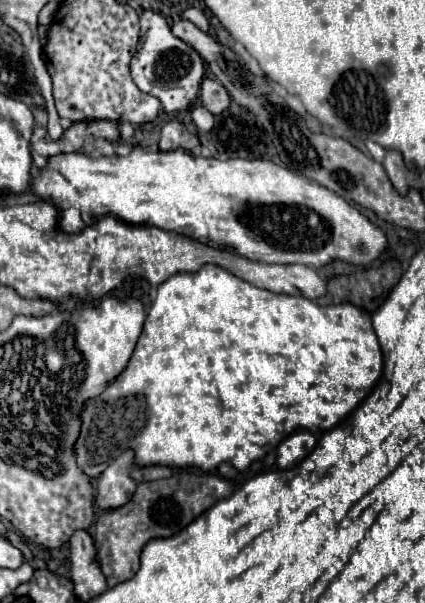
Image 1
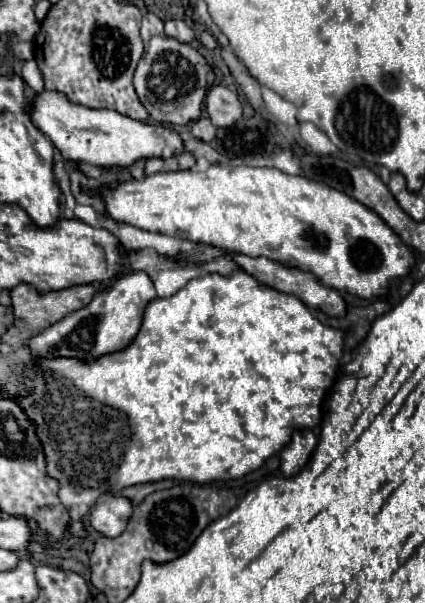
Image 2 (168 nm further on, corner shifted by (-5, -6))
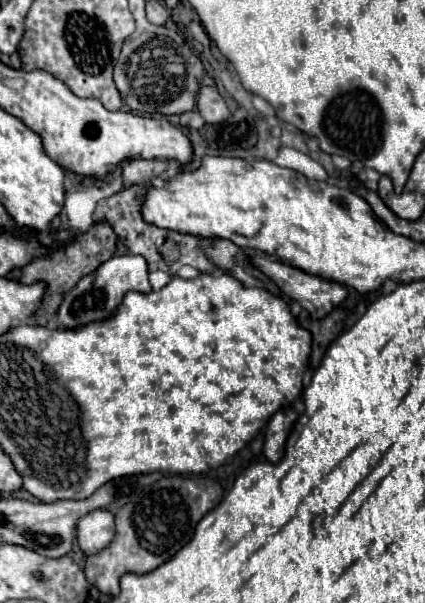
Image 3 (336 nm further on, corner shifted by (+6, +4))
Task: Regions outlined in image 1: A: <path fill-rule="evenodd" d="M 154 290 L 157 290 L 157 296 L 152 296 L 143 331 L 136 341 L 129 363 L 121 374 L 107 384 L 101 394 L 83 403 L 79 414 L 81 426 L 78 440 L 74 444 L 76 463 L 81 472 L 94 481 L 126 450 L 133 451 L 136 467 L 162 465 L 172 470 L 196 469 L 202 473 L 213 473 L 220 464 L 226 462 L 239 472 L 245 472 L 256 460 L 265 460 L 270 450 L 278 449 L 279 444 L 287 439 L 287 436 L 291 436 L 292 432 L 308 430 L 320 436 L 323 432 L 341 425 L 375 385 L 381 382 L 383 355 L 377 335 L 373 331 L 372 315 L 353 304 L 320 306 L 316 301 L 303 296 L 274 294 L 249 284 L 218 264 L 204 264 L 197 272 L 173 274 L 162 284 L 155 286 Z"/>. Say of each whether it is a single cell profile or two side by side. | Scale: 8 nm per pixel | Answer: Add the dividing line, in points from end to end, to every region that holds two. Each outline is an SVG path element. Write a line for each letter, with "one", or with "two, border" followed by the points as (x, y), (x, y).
A: one

